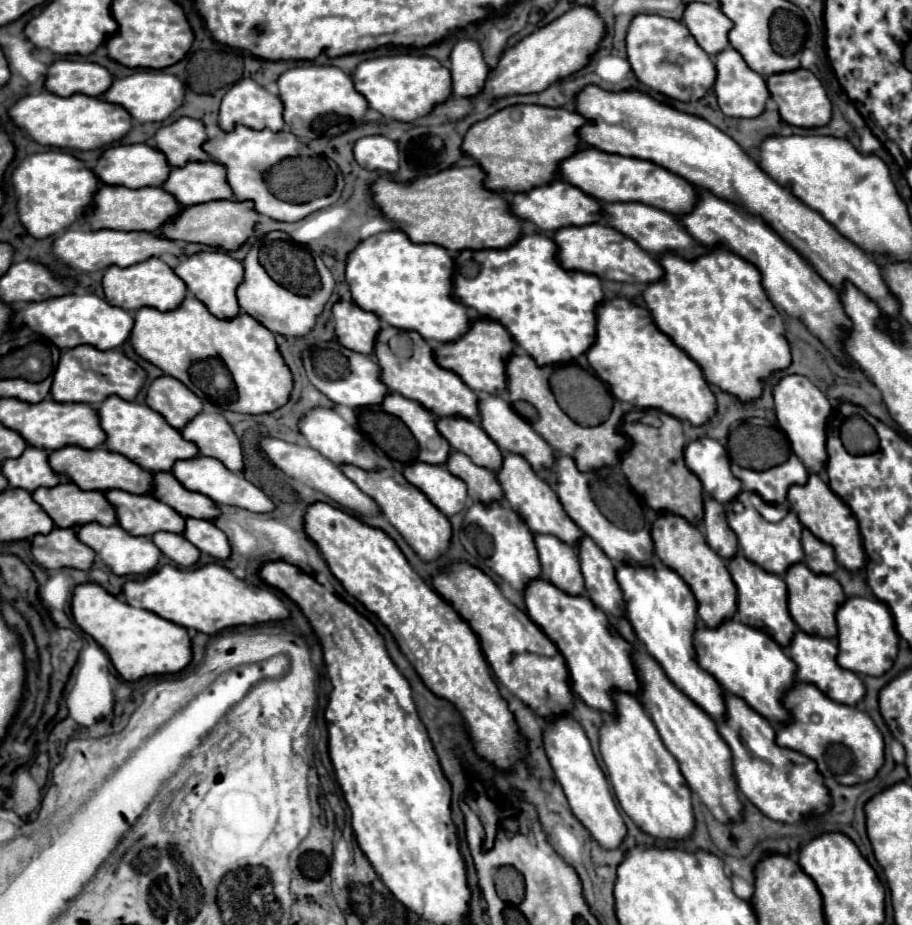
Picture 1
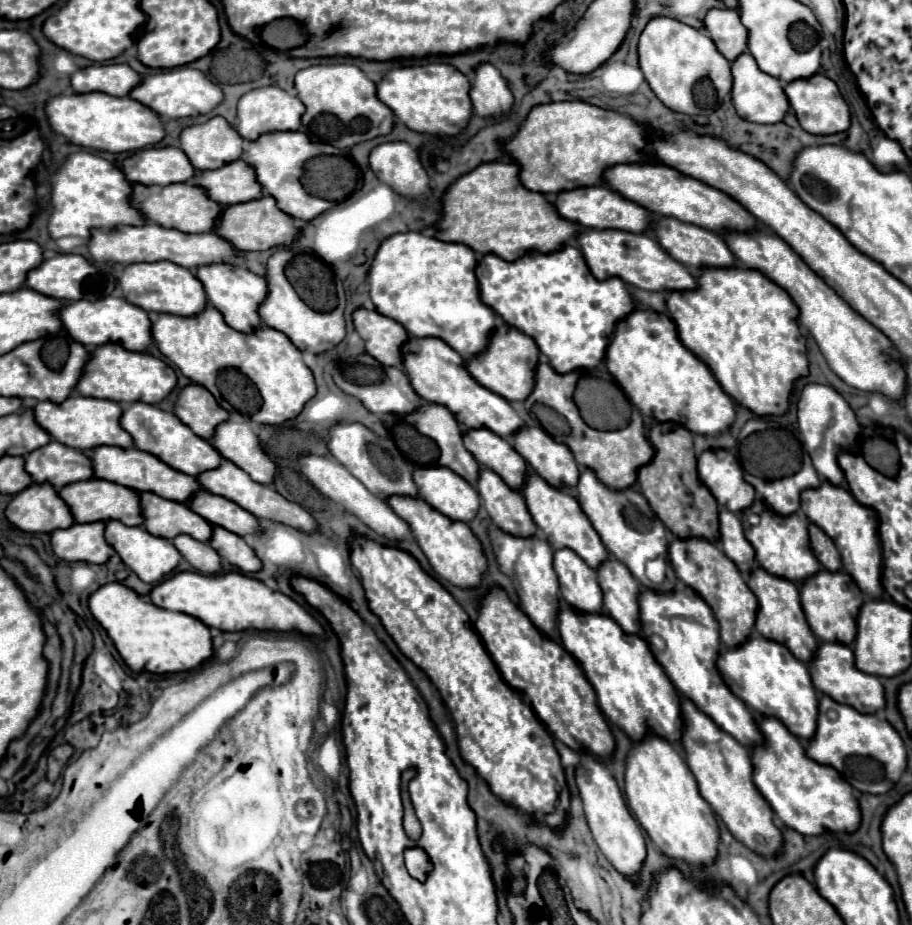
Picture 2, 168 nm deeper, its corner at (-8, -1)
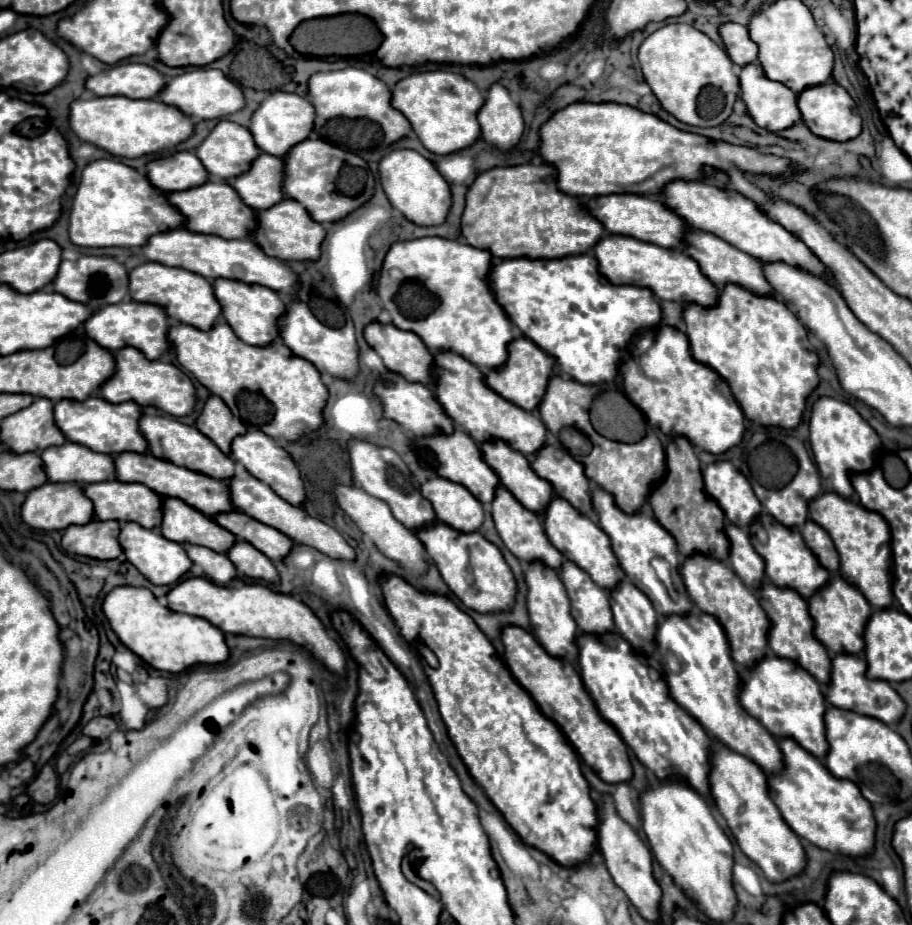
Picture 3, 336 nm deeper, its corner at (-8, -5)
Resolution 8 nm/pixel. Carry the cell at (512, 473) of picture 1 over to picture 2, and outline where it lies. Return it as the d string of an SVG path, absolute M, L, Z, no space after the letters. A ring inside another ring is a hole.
M527 470L527 480L521 488L521 494L525 496L525 502L527 502L527 508L529 508L529 514L535 522L535 526L543 532L543 536L547 538L547 542L553 550L571 548L591 568L597 568L597 564L601 564L601 560L605 560L605 556L609 556L609 552L601 544L601 538L597 536L595 528L591 526L589 518L583 514L579 502L573 496L563 494L561 490L549 486L539 474L533 474L531 470Z

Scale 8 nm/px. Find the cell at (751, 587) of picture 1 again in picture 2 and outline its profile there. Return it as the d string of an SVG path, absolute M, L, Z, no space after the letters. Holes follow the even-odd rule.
M753 568L747 586L751 588L751 592L757 596L759 600L759 610L757 610L757 620L755 620L755 630L779 644L787 644L787 648L793 652L795 658L809 662L809 656L813 656L813 648L817 648L817 638L813 636L805 614L801 610L799 604L799 588L779 576L773 576L769 572L765 572L763 568Z

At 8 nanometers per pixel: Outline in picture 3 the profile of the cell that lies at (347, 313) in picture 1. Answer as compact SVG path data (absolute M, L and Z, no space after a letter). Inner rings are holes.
M371 322L365 328L365 340L383 358L383 364L391 372L401 374L409 382L421 382L421 384L427 384L427 386L433 384L433 366L435 366L433 354L427 350L427 346L421 342L421 338L417 334L399 330L393 324L385 326L385 324L379 324L379 322Z

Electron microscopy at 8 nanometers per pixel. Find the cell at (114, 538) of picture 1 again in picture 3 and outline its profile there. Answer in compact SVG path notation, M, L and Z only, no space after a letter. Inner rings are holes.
M123 522L121 524L121 536L119 542L125 550L127 560L145 576L149 578L153 584L161 584L161 586L171 586L175 582L179 582L179 578L183 574L189 572L189 568L193 566L193 562L189 560L185 548L173 540L167 540L159 530L147 530L137 522Z

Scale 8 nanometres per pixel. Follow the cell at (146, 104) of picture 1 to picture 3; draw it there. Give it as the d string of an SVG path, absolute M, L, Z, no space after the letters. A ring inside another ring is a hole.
M197 68L193 72L185 72L177 78L171 78L167 86L159 92L157 100L177 106L181 112L197 120L223 118L245 108L245 94L243 94L241 84L237 80L231 80L225 72L215 70L215 68Z

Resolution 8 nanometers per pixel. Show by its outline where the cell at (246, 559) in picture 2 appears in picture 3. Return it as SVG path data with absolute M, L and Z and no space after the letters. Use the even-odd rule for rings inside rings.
M237 540L233 544L233 548L227 552L229 560L235 564L235 568L239 572L243 572L249 578L257 578L257 580L265 580L271 584L279 584L279 572L273 566L273 562L259 552L257 548L253 548L249 542L245 540Z

